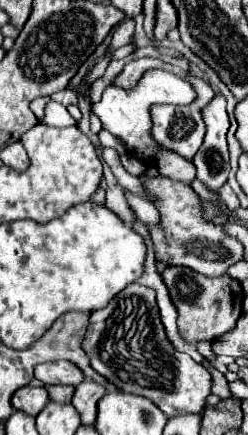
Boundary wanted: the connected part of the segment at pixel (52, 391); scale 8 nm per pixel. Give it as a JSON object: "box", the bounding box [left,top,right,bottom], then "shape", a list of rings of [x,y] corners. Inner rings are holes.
{"box":[47,385,75,403],"shape":[[[51,385],[47,387],[49,391],[49,399],[51,401],[59,401],[59,403],[69,403],[71,395],[75,393],[75,387],[65,387],[65,385]]]}

